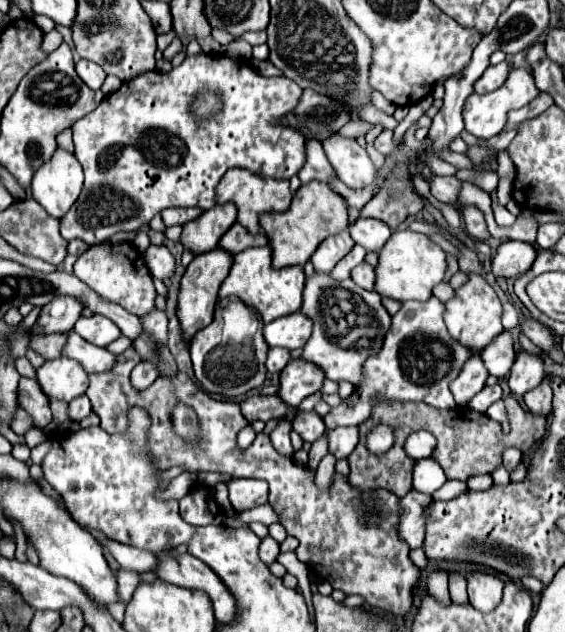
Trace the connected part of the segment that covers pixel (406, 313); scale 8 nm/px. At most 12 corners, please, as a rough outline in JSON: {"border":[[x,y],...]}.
{"border":[[437,297],[405,301],[361,385],[327,429],[371,415],[377,395],[455,409],[449,383],[471,353]]}

